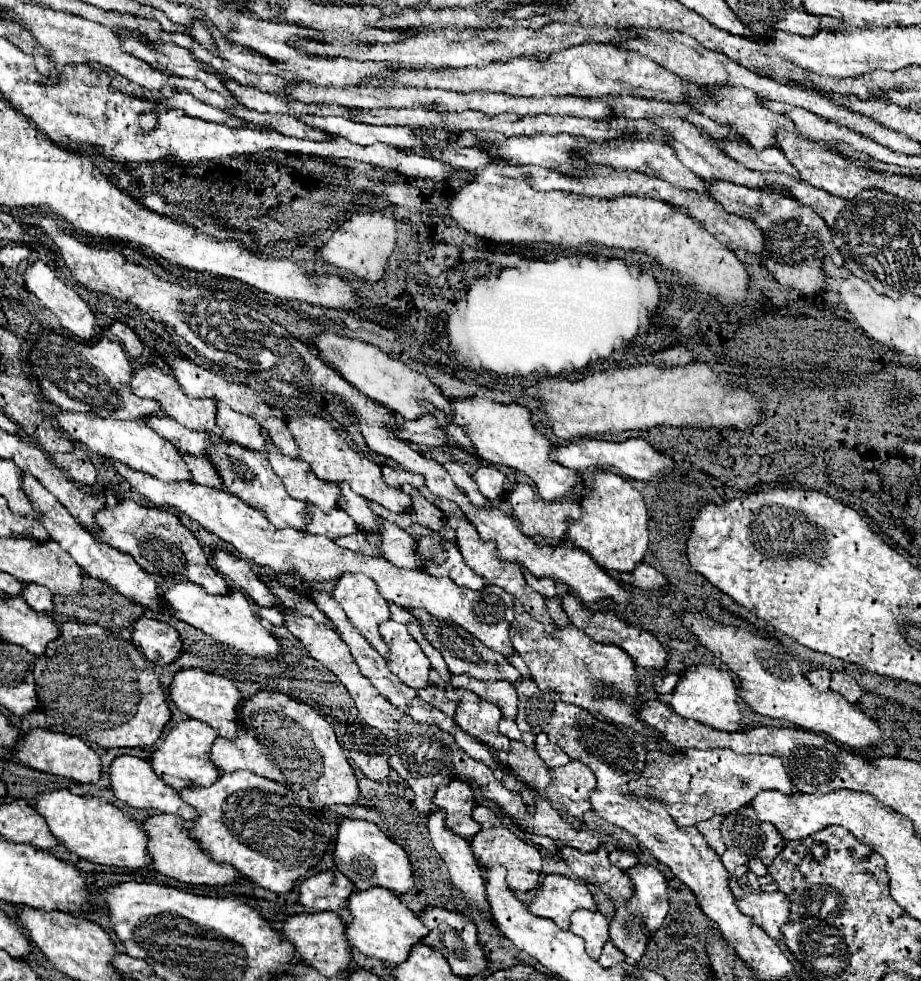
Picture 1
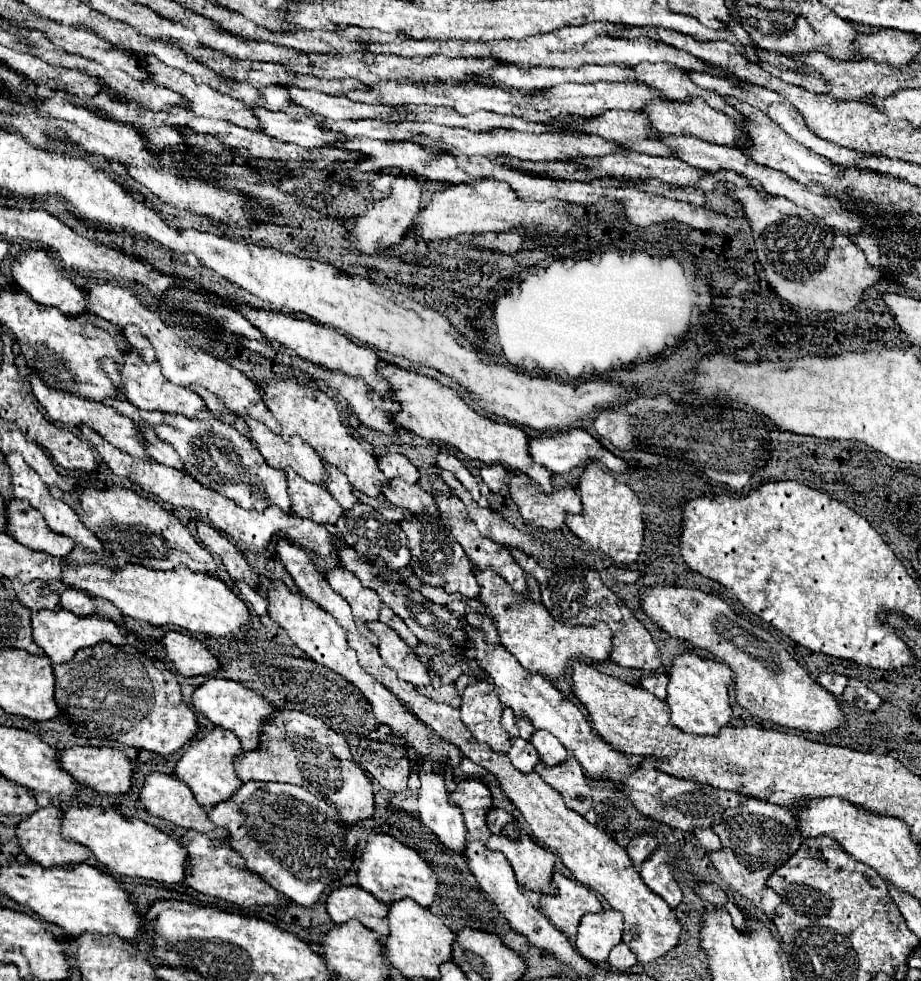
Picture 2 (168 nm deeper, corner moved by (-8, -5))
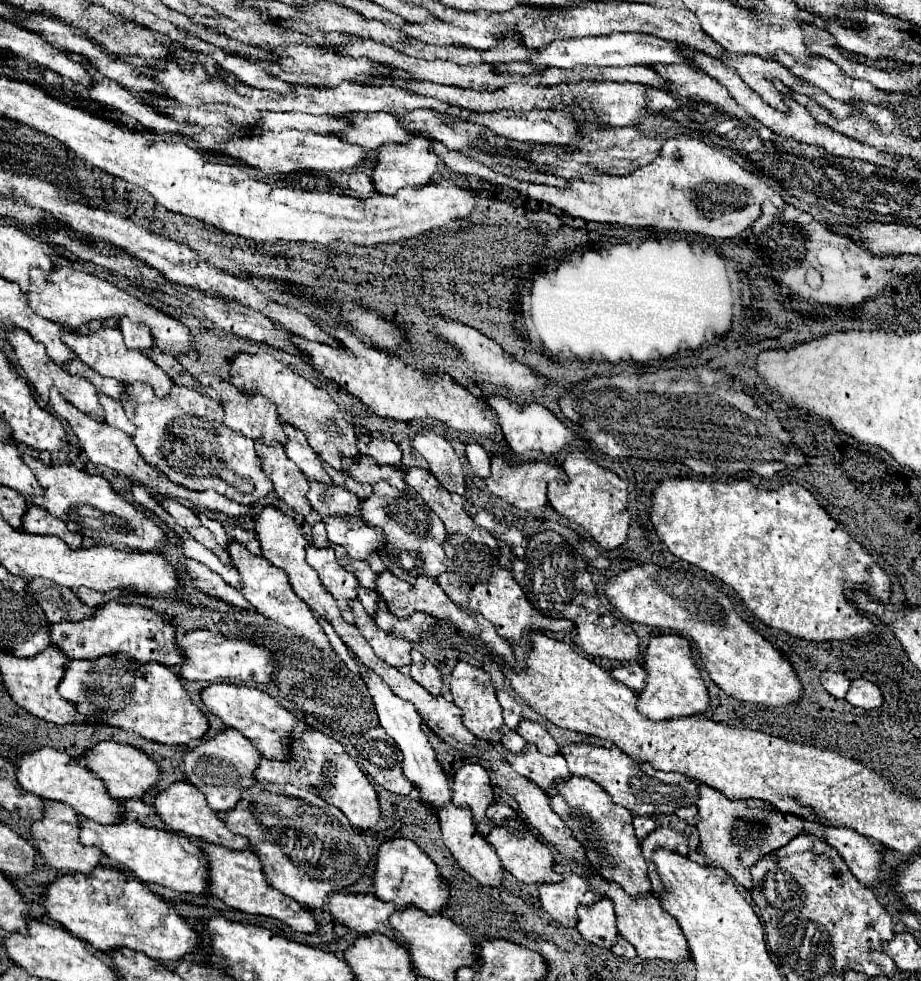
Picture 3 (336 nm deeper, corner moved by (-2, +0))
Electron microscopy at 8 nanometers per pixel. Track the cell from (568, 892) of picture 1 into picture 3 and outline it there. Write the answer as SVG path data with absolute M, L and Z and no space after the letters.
M574 872L564 876L558 884L540 884L538 894L542 908L562 926L574 926L578 922L578 906L596 902L594 890Z

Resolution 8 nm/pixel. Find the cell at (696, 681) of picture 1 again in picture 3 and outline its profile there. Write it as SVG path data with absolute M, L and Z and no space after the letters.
M664 634L652 638L644 656L644 670L648 678L646 678L646 688L640 692L640 704L638 704L642 716L654 722L662 722L682 716L696 716L708 710L710 696L704 680L700 678L700 668L696 666L694 648L686 638L676 634Z

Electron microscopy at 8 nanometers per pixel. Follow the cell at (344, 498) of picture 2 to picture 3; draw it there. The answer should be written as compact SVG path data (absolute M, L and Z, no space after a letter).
M286 424L284 430L288 434L288 446L284 446L288 458L292 462L296 462L300 466L300 470L304 470L304 474L308 474L308 478L312 478L316 482L322 482L326 486L332 486L332 480L330 480L330 476L324 470L324 462L310 448L308 440L304 438L304 434L300 434L300 430L296 430L290 424Z

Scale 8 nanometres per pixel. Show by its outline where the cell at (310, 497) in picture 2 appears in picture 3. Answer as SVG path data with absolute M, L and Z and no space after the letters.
M256 442L256 452L262 458L262 466L270 480L276 486L278 498L282 498L292 510L296 510L302 516L308 516L312 506L306 498L306 492L310 488L308 478L302 474L302 470L286 456L282 446L264 446Z

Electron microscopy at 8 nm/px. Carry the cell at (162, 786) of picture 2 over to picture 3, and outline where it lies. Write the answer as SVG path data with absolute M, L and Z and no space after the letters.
M174 782L172 786L168 786L166 790L156 794L152 798L152 804L154 804L156 814L162 818L162 822L174 832L184 832L186 836L192 836L192 838L198 838L198 840L204 840L210 844L220 844L220 846L226 846L232 850L250 848L250 844L244 836L236 836L230 830L226 830L220 816L214 810L210 810L208 804L204 802L204 794L200 794L190 782Z

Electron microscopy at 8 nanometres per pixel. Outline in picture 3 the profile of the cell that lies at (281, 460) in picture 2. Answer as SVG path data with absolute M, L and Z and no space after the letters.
M200 374L198 380L210 388L214 388L220 398L222 398L222 408L224 408L224 414L226 414L226 426L236 430L236 432L242 432L244 436L256 440L256 442L264 442L264 444L269 445L272 442L278 442L282 445L288 442L288 436L284 432L284 422L280 420L280 414L276 410L276 406L272 402L268 402L264 396L260 396L258 392L248 398L244 396L236 386L232 386L230 382L222 380L222 378L216 378L216 376L206 376L206 374Z

